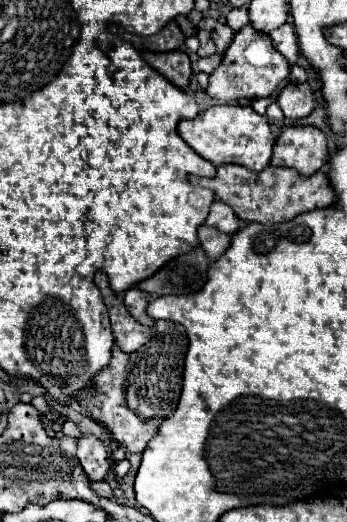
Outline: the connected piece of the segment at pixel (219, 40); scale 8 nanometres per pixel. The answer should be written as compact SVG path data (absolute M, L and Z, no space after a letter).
M215 24L213 32L211 32L211 38L217 46L217 52L223 54L227 50L227 46L231 44L231 40L233 40L233 30L227 24Z

